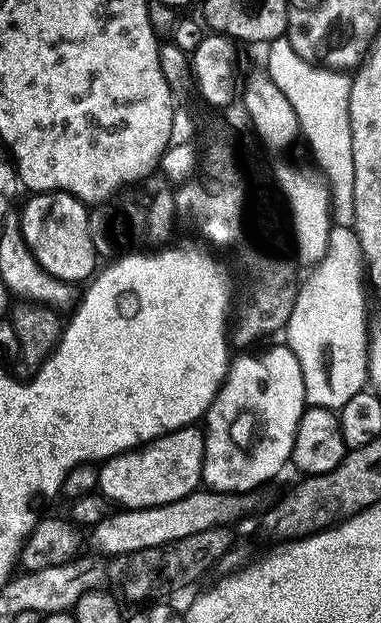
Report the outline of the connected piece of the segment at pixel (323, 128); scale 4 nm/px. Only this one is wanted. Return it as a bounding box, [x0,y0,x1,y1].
[264,36,355,206]

